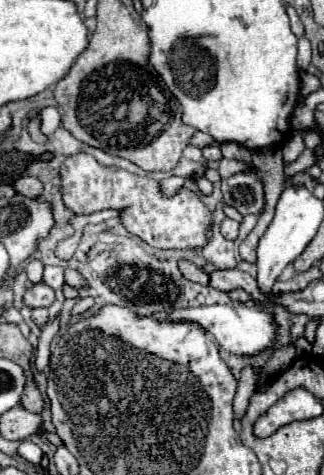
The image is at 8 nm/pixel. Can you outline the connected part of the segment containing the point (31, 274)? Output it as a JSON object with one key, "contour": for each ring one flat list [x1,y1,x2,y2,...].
{"contour":[[31,262,25,272,27,272,27,278,31,284,39,284,43,280,43,264,41,262]]}

